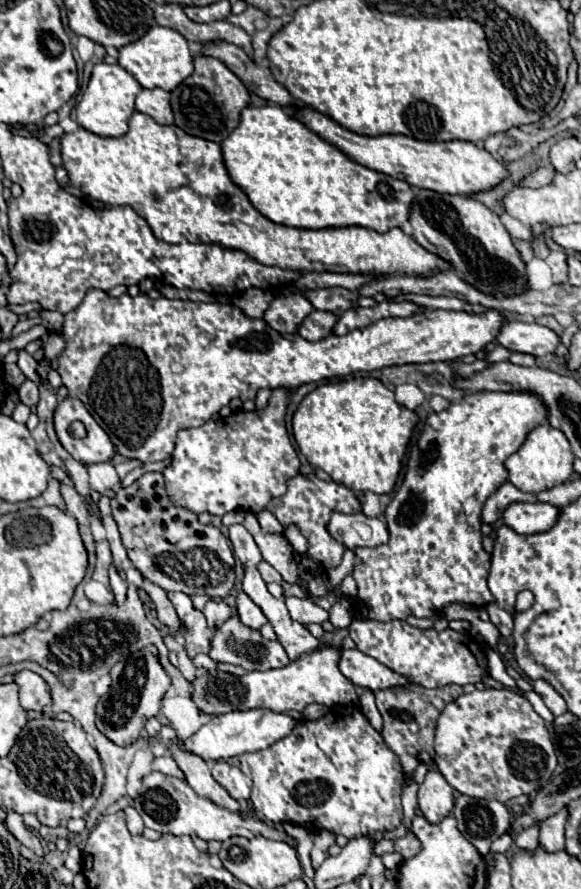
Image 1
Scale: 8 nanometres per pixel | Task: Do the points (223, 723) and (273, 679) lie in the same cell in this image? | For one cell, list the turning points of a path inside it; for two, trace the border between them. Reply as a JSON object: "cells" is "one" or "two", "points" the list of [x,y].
{"cells":"two","points":[[213,715],[225,714],[236,710],[240,711],[251,709],[266,709],[272,710],[272,712],[277,713],[287,713]]}

